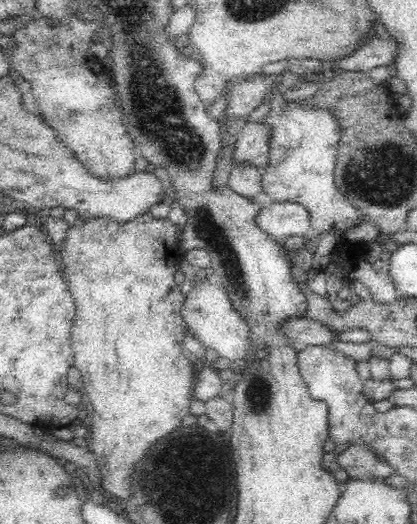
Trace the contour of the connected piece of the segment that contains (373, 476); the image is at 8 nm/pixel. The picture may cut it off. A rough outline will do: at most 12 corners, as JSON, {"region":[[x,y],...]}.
{"region":[[367,445],[335,458],[349,480],[384,480],[393,469]]}

